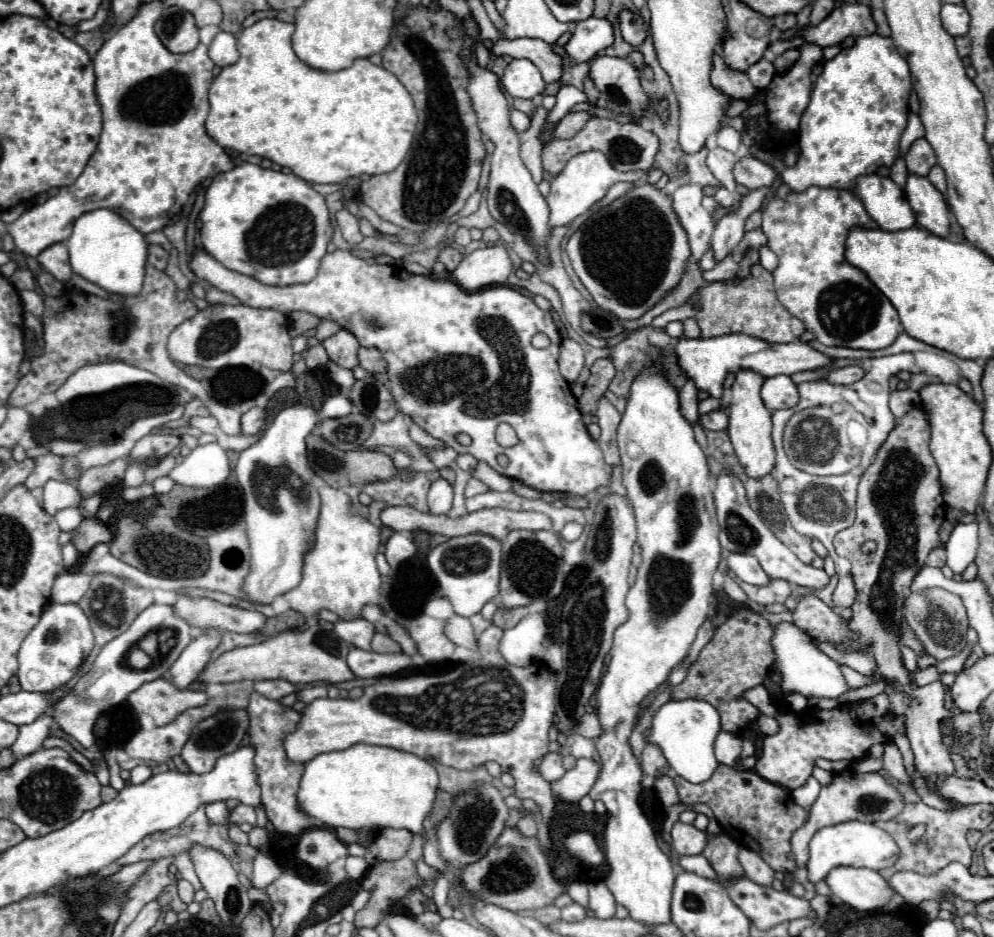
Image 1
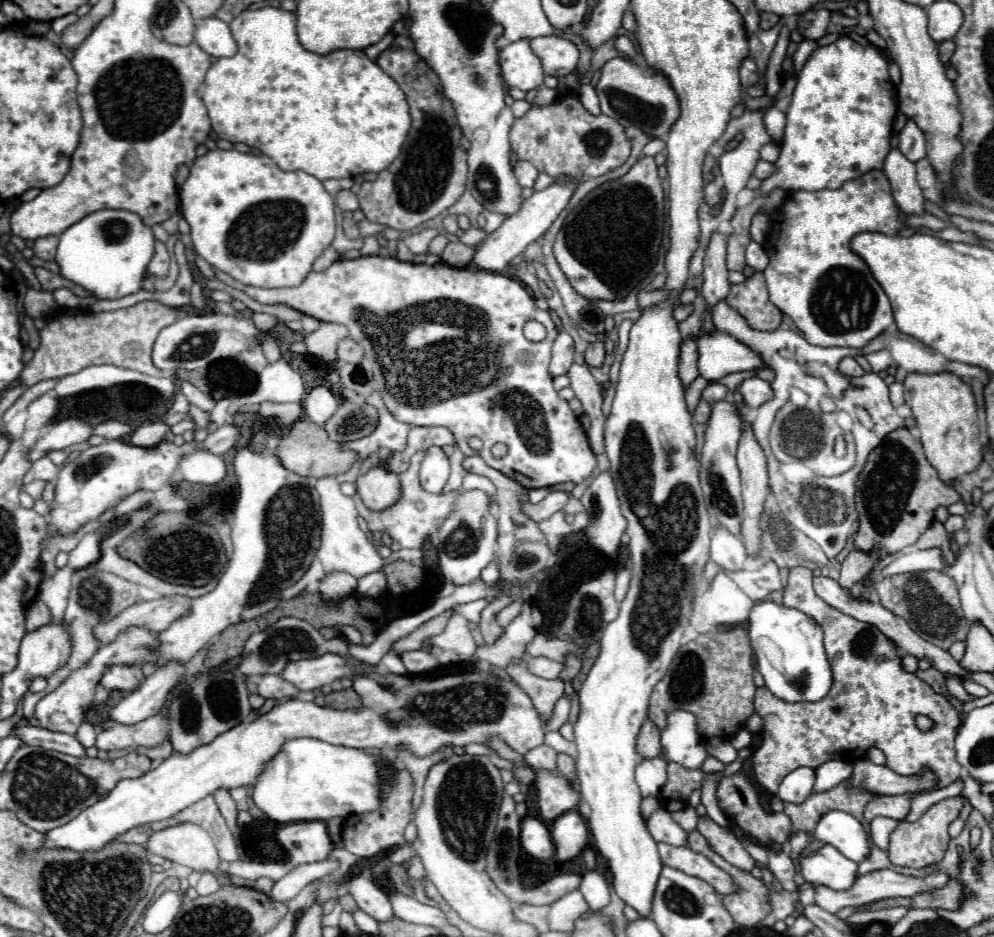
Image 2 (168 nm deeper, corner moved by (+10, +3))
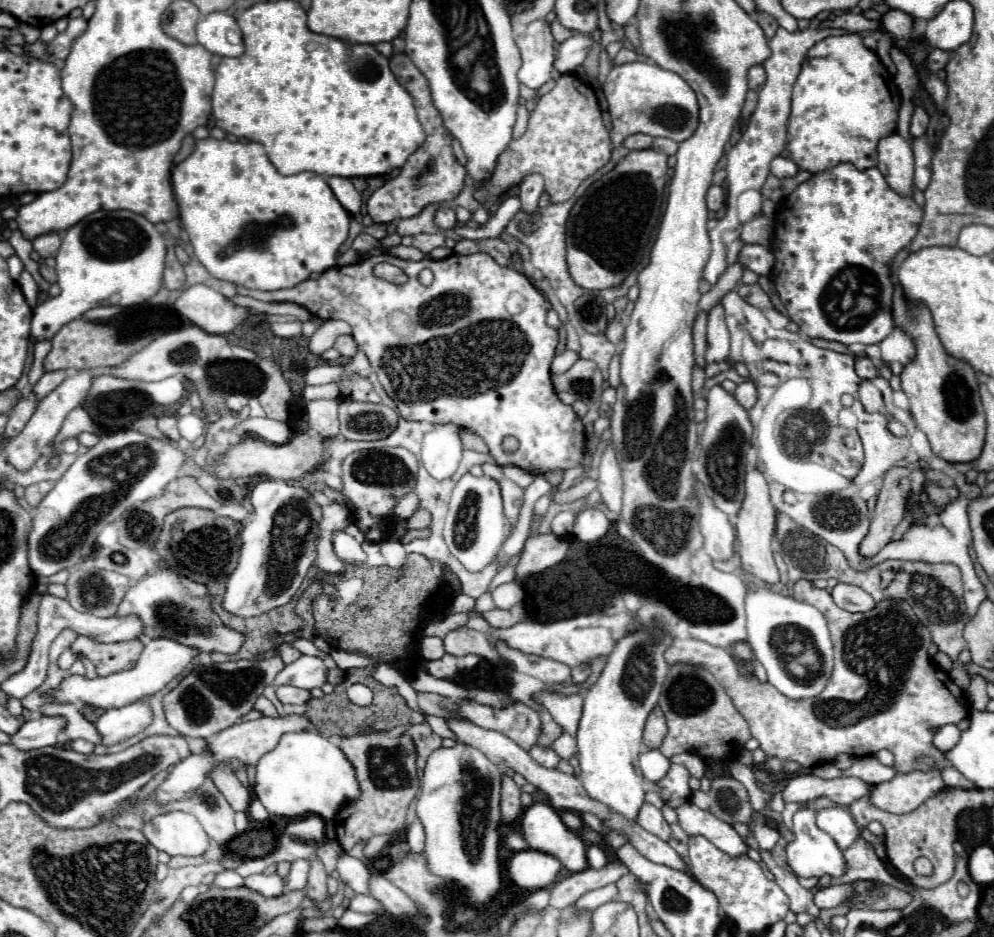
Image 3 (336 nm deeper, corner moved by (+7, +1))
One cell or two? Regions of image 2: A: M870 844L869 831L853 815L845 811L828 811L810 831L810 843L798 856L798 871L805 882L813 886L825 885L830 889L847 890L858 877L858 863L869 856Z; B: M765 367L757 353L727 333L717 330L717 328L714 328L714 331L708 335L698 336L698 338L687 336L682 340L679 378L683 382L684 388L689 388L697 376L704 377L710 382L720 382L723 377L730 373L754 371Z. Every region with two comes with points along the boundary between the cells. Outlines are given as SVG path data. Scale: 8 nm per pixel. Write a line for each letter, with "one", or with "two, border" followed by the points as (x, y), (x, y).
A: two, border (802, 854), (810, 852), (821, 844), (828, 843), (832, 844), (857, 864)
B: two, border (697, 338), (697, 370), (700, 375)

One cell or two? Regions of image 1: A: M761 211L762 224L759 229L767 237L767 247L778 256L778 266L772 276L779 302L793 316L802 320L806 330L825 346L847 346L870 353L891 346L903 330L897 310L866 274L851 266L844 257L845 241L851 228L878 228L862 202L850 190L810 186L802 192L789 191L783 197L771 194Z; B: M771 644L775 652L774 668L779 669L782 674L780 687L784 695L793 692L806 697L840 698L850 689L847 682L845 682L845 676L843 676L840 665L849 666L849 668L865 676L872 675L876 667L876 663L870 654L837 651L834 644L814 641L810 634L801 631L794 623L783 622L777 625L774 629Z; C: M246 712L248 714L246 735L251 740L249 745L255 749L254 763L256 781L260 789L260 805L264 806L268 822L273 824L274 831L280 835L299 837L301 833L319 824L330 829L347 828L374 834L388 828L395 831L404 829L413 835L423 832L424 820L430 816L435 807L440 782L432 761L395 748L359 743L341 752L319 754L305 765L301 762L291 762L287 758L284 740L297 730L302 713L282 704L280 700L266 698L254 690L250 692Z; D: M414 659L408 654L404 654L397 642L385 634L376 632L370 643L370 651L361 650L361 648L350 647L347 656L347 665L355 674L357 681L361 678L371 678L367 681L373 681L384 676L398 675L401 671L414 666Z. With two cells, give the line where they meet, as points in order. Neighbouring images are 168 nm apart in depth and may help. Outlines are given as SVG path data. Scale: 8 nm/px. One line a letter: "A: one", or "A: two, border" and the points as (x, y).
A: one
B: two, border (814, 641), (813, 643), (819, 649), (840, 664)
C: two, border (304, 765), (298, 785), (297, 801), (298, 805), (317, 824)
D: two, border (370, 651), (386, 652), (401, 651)

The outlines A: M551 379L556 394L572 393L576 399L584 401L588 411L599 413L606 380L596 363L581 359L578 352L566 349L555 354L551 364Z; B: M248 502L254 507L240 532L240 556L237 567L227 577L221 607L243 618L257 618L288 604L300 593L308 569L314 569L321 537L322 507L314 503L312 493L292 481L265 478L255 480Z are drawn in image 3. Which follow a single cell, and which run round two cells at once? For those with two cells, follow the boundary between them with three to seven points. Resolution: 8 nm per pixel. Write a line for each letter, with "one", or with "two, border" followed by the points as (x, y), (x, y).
A: two, border (580, 359), (578, 358), (564, 372), (551, 374)
B: one

